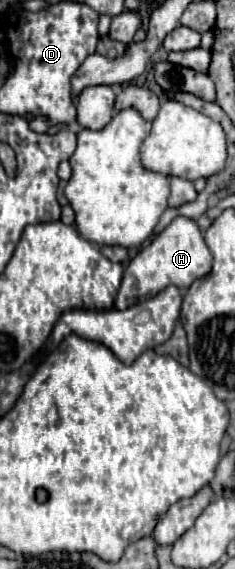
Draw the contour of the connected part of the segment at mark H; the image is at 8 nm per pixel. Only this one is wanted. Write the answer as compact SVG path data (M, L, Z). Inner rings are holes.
M177 216L161 234L155 236L151 246L143 248L131 260L131 264L127 266L127 270L123 274L121 290L115 300L115 308L125 310L131 304L131 300L137 300L139 296L143 296L143 300L151 298L157 292L165 290L169 284L173 284L177 288L189 288L195 280L209 274L211 262L213 262L213 256L201 236L199 226L189 218Z

